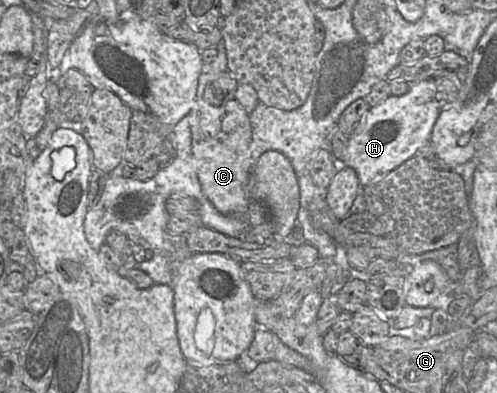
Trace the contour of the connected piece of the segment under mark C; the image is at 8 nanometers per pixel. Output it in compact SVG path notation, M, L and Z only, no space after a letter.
M202 98L196 100L189 113L192 152L195 157L193 178L198 178L202 192L214 207L227 215L246 214L248 206L251 124L249 114L245 112L235 99L222 106L213 106Z

